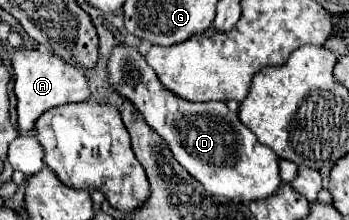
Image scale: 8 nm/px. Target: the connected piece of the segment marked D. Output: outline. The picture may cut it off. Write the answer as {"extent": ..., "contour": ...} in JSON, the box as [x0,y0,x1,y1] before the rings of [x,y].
{"extent":[107,45,281,202],"contour":[[[117,45],[107,59],[109,85],[133,103],[145,123],[163,137],[177,163],[209,193],[230,201],[245,202],[269,197],[277,191],[281,183],[279,157],[271,147],[261,145],[239,121],[237,113],[231,115],[225,103],[191,103],[171,93],[161,85],[155,71],[135,47]]]}

